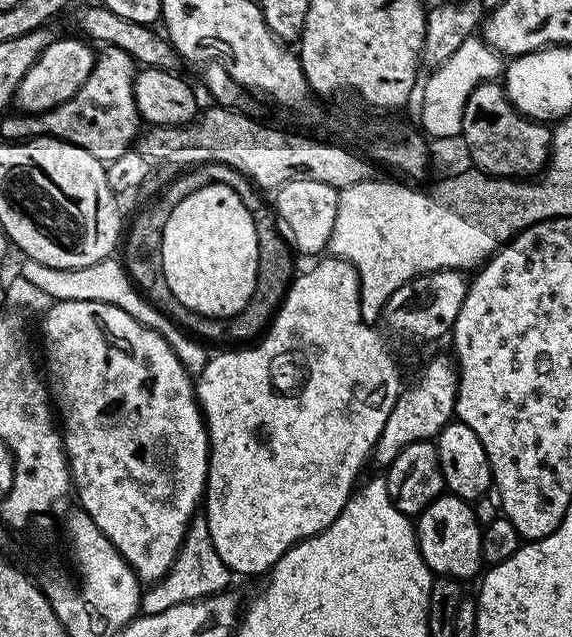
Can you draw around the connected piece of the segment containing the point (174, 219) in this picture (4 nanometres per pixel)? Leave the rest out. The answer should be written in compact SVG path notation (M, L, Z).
M209 183L183 197L179 205L169 208L167 225L163 225L163 269L159 274L167 277L167 285L171 293L175 293L179 305L212 319L230 319L238 315L247 301L251 301L251 293L255 293L258 265L255 221L235 189L222 183Z

